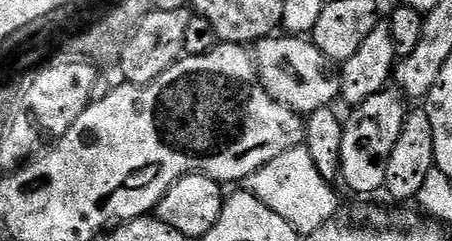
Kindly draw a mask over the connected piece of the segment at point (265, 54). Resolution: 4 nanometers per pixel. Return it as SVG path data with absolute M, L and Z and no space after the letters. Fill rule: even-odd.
M289 33L283 36L283 39L278 39L279 37L259 39L253 48L252 54L258 64L258 78L262 87L277 103L284 104L303 117L311 115L321 107L331 106L335 102L333 99L337 100L342 93L342 76L334 60L320 53L320 49L309 38L295 37Z

